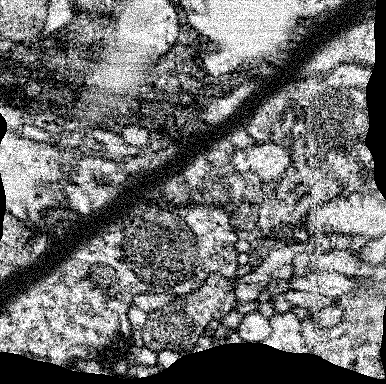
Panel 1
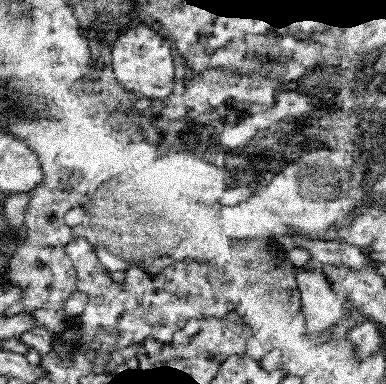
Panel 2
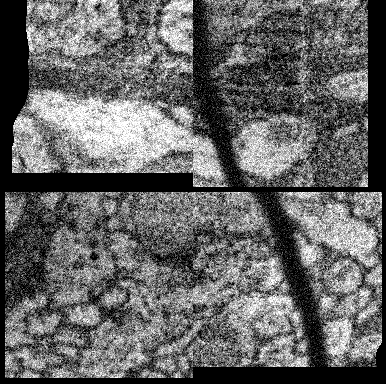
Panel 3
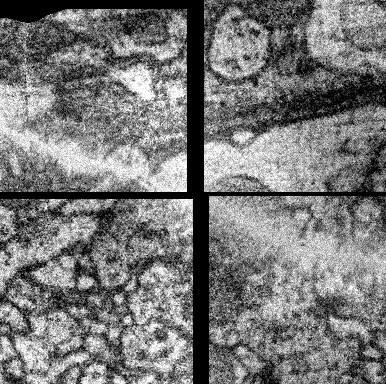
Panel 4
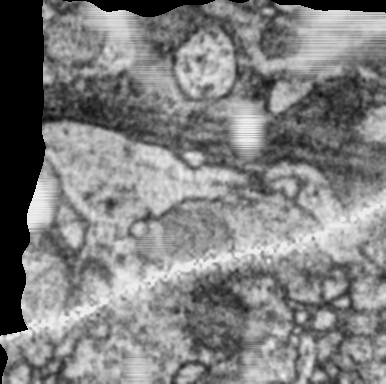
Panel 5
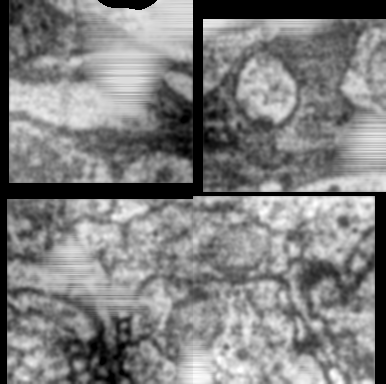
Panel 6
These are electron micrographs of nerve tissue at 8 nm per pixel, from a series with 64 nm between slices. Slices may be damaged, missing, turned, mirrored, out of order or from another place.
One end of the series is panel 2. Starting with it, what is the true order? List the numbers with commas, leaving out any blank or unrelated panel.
2, 3, 4, 5, 6, 1

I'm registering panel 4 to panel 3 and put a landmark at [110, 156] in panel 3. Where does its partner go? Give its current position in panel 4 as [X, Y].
[302, 176]

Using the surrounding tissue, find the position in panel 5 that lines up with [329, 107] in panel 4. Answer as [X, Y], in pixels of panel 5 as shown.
[113, 126]

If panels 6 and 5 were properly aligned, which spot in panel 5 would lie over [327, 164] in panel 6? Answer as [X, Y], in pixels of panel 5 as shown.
[136, 127]

